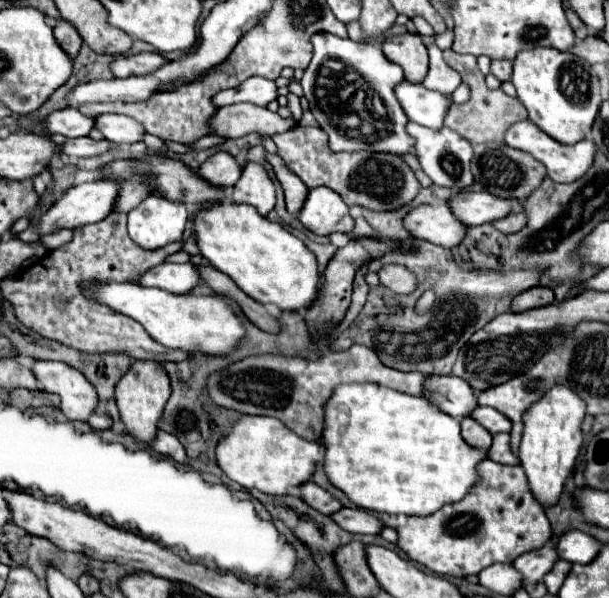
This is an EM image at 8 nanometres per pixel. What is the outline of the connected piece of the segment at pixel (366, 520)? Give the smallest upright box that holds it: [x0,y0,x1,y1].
[331,507,383,533]

